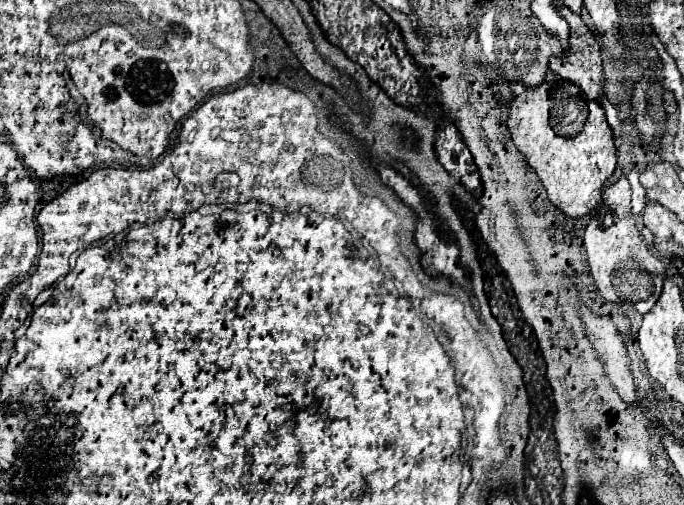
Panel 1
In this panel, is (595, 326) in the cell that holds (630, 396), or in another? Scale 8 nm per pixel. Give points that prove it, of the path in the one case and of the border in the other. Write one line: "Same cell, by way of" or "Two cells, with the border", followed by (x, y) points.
Same cell, by way of (610, 348)

